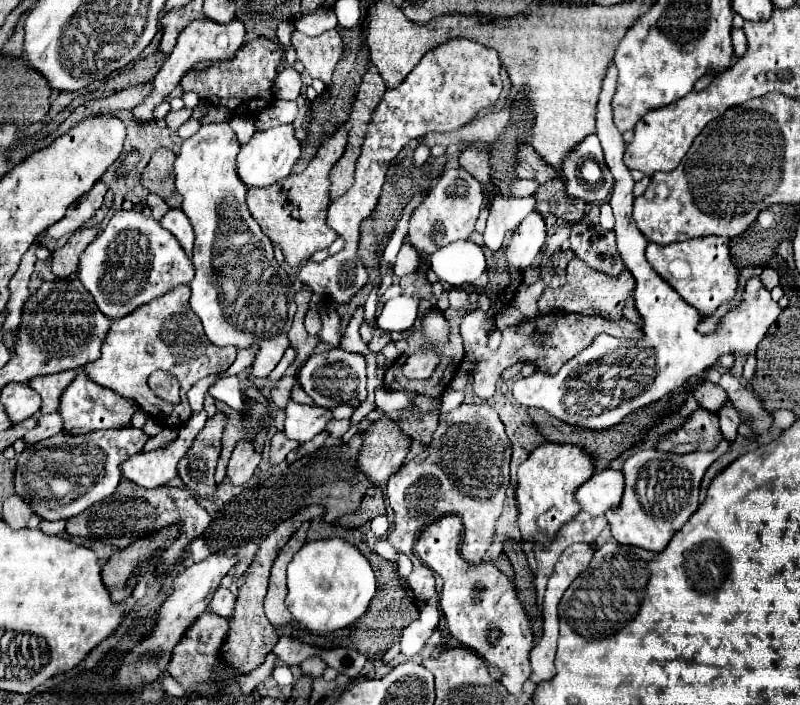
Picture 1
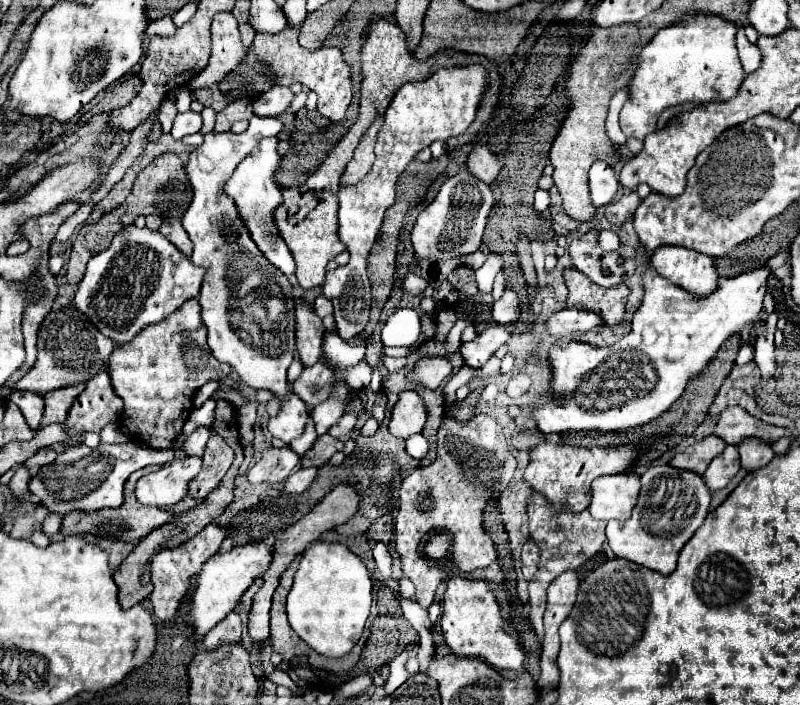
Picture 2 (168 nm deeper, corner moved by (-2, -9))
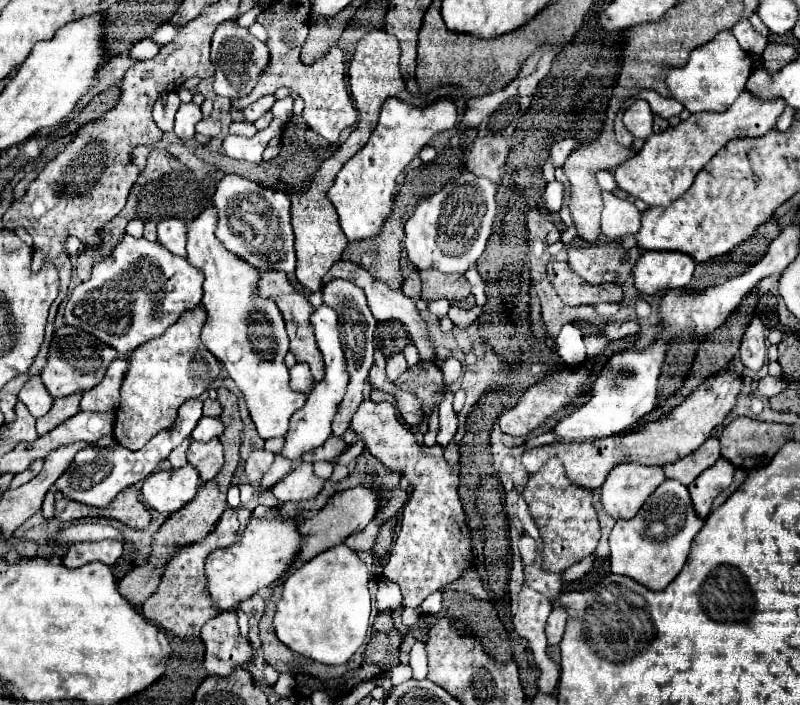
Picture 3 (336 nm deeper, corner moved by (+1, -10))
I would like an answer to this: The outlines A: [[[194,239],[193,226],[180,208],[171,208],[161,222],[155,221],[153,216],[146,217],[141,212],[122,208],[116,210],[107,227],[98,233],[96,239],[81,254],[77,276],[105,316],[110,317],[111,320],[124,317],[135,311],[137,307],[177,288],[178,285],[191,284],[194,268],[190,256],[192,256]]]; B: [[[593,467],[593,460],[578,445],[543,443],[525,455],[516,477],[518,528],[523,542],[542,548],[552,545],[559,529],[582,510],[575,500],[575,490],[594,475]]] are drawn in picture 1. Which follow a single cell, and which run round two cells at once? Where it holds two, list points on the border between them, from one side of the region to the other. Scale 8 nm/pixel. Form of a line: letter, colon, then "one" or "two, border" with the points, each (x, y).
A: two, border (160, 222), (176, 238), (180, 247), (189, 256)
B: one

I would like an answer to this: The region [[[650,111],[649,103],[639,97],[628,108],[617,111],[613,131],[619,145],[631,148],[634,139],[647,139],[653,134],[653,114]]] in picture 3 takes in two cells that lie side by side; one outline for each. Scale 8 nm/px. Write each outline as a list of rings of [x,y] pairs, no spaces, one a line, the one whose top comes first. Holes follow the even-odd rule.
[[[639,97],[628,108],[624,108],[623,125],[635,139],[647,139],[653,134],[653,114],[650,111],[649,103]]]
[[[621,108],[619,111],[617,111],[617,114],[615,115],[613,122],[613,131],[615,134],[615,139],[619,143],[619,145],[631,148],[630,145],[632,145],[632,142],[635,138],[631,134],[629,134],[626,126],[623,125],[623,110],[624,108]]]

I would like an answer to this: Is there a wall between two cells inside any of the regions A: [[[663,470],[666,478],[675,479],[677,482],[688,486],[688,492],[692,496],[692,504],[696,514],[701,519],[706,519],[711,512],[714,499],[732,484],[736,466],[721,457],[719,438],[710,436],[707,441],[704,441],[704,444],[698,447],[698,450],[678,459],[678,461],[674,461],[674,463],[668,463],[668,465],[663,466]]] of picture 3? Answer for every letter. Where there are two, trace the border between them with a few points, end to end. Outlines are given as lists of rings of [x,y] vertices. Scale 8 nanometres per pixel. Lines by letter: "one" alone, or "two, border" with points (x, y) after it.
A: two, border (720, 455), (704, 470), (689, 486)

